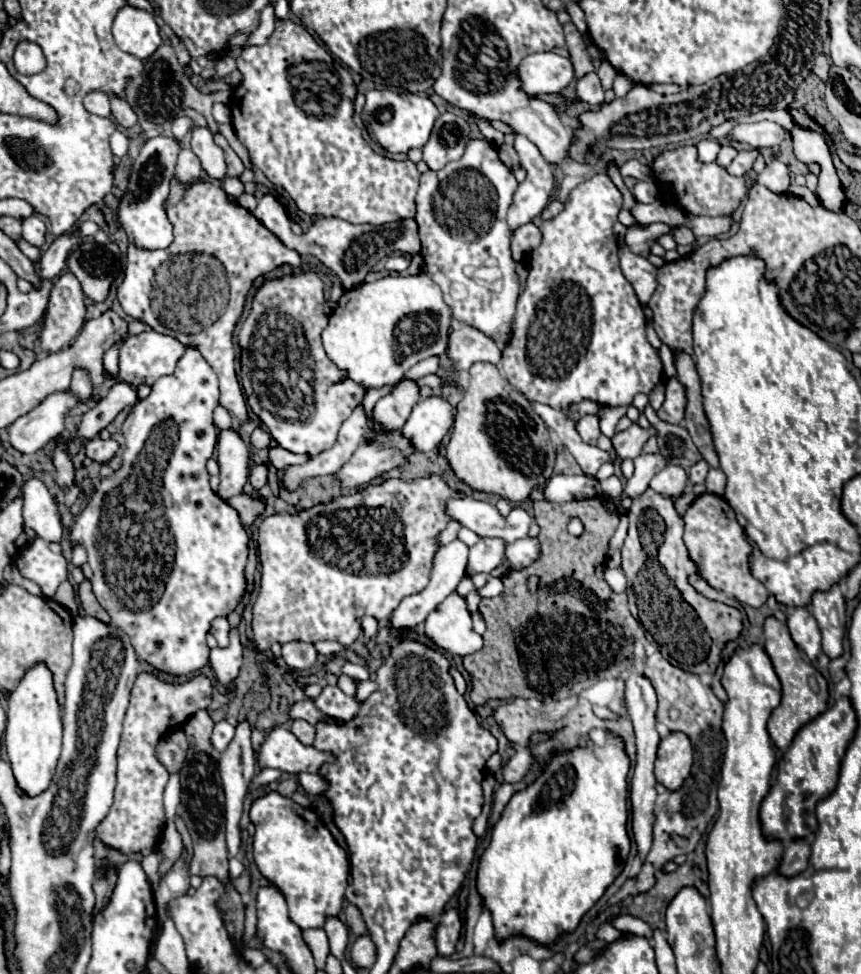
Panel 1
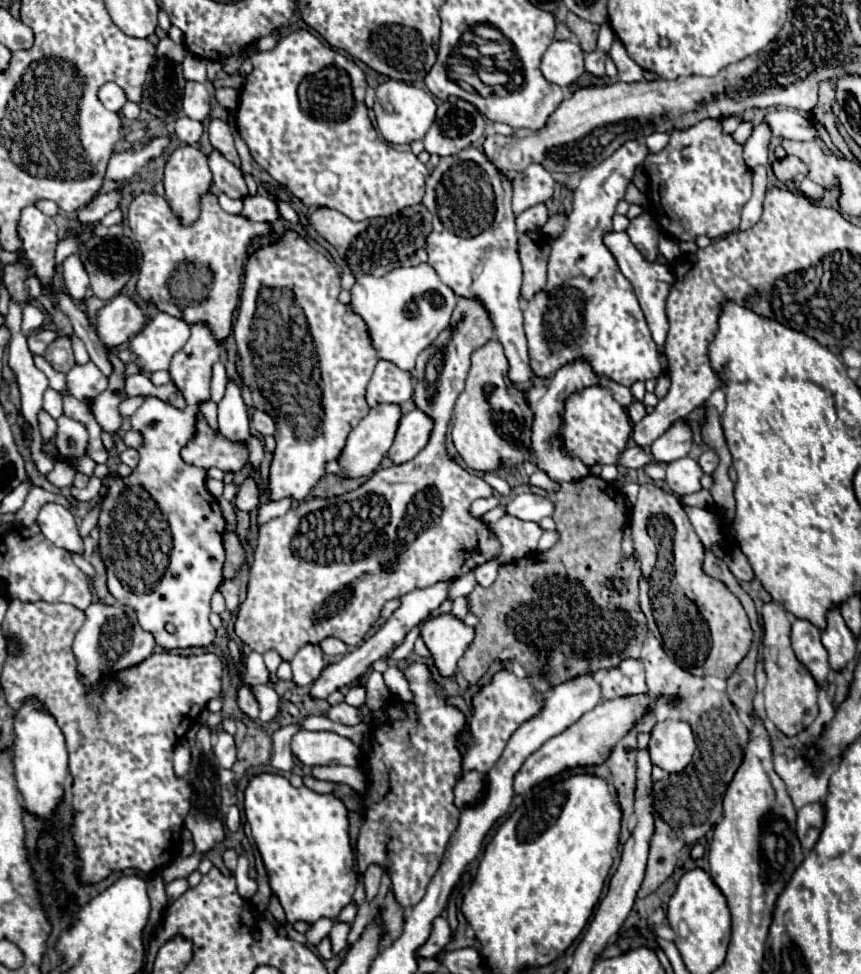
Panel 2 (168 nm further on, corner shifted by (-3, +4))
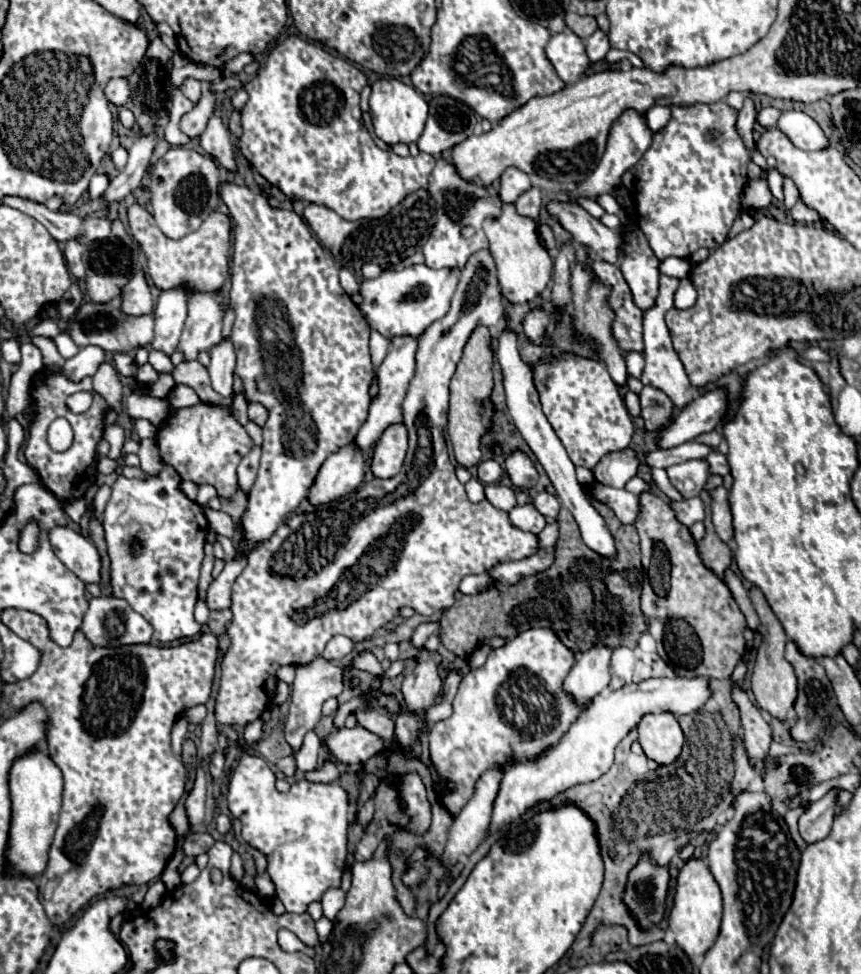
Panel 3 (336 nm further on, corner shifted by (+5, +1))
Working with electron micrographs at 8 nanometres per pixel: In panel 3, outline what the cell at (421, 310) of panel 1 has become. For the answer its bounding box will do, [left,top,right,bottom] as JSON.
[359,264,457,338]

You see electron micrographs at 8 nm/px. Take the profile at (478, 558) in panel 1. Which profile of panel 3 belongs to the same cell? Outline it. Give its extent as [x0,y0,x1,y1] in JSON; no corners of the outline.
[509,504,545,534]

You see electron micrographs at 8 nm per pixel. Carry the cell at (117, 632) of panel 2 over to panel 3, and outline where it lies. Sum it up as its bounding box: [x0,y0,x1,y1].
[81,596,153,646]

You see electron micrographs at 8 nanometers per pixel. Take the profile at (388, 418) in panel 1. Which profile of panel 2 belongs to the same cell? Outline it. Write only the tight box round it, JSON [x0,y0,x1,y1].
[341,405,403,477]

